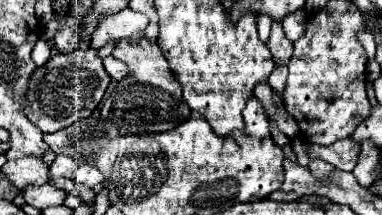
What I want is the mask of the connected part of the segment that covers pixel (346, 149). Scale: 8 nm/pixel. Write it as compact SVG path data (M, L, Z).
M338 140L330 146L318 146L310 144L308 146L308 158L310 160L324 160L332 164L336 170L346 170L352 172L360 156L360 144L354 140Z

